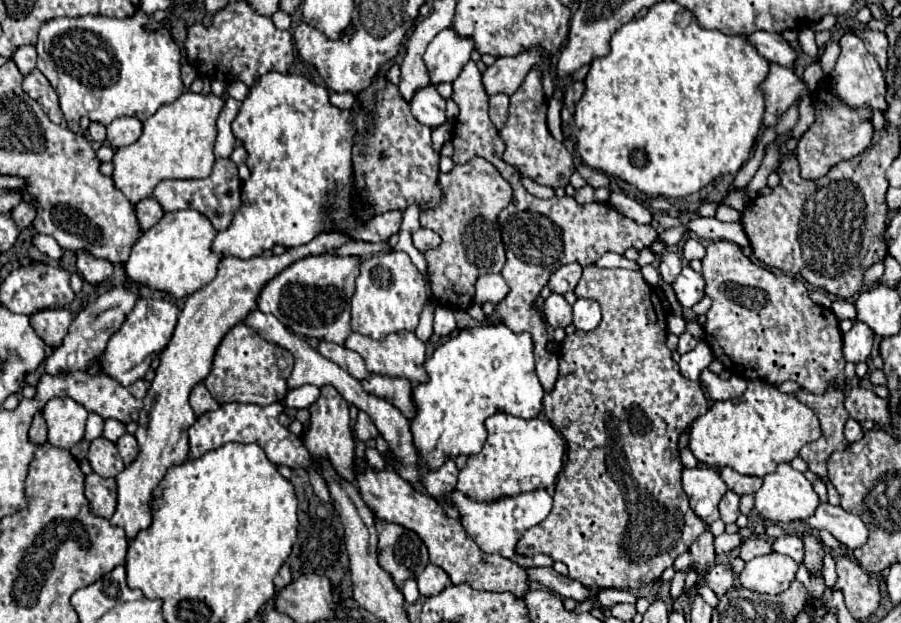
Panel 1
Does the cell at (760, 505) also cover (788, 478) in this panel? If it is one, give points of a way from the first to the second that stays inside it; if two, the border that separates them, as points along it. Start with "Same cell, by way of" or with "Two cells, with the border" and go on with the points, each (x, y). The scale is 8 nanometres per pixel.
Same cell, by way of (771, 483)

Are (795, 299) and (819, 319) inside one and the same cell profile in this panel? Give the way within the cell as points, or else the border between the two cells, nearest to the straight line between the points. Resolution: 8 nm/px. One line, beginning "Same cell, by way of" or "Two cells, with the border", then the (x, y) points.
Same cell, by way of (806, 313)

